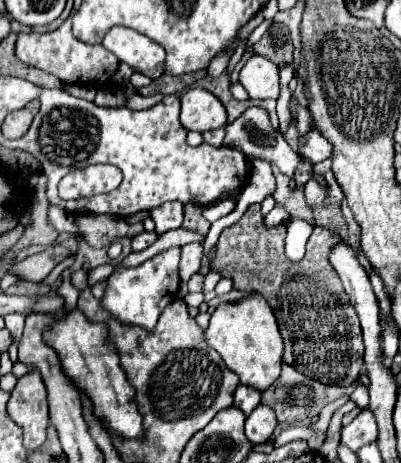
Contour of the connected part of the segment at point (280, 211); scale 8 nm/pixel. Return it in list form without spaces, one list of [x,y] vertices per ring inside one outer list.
[[[274,204],[270,214],[266,216],[266,226],[276,226],[276,224],[286,224],[288,222],[288,212],[284,210],[282,204]]]

